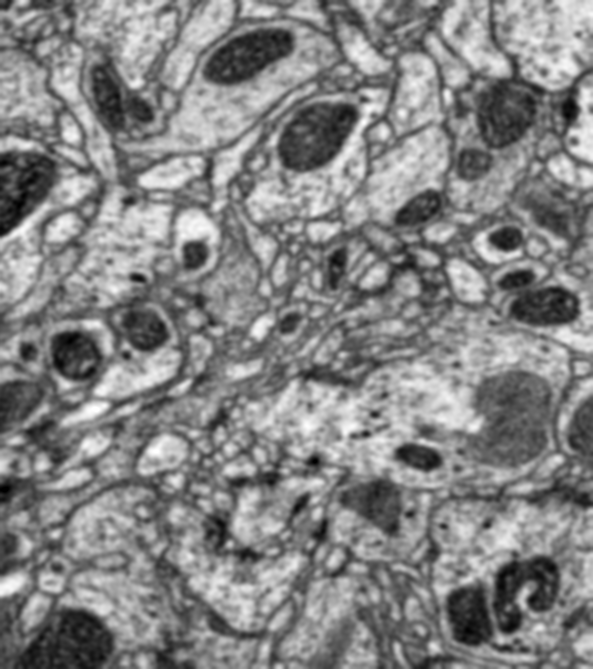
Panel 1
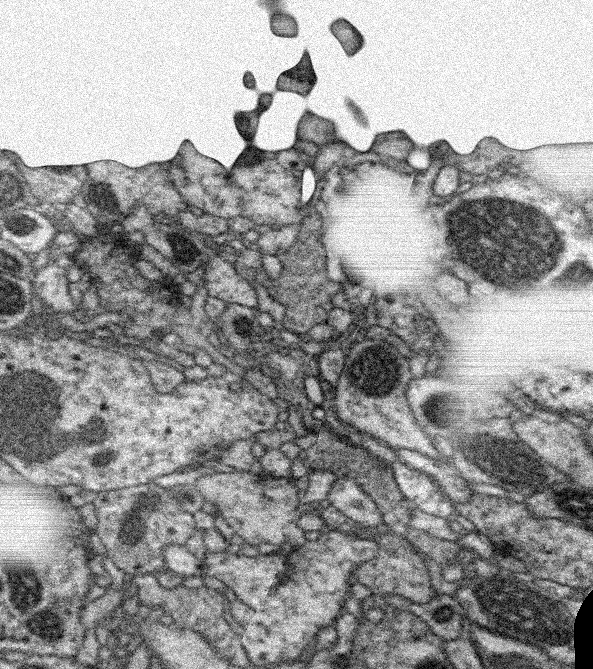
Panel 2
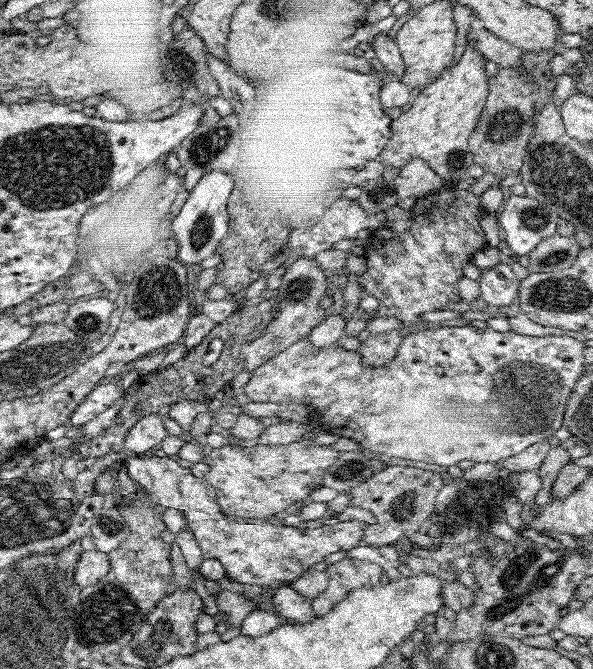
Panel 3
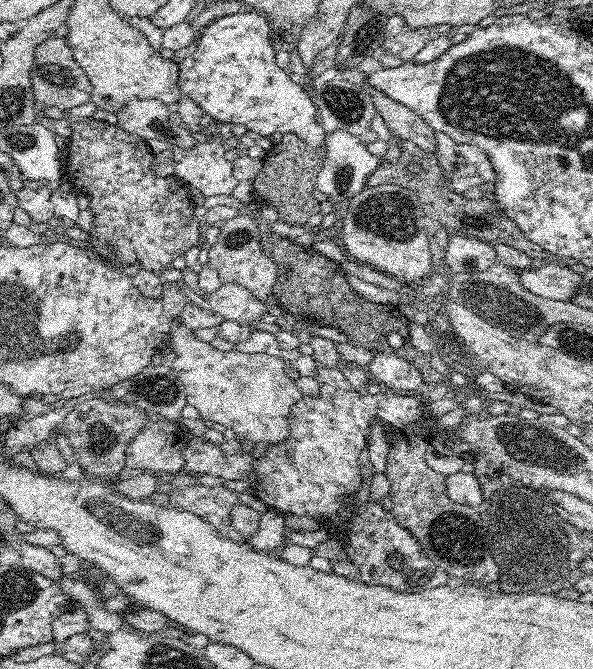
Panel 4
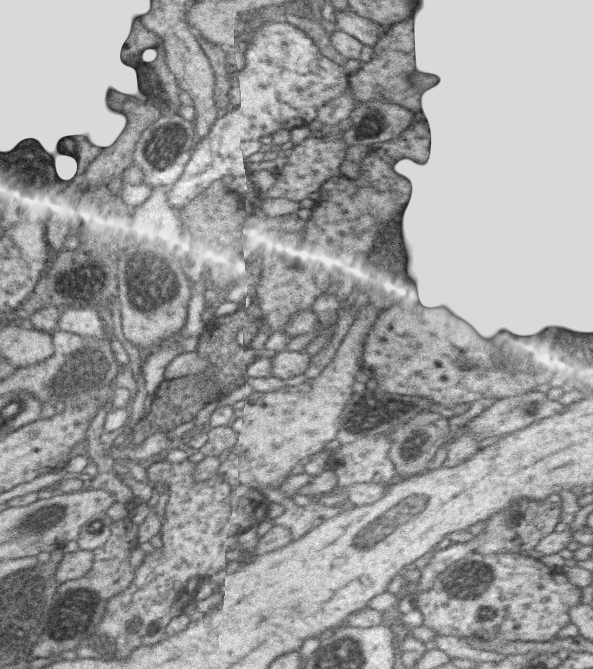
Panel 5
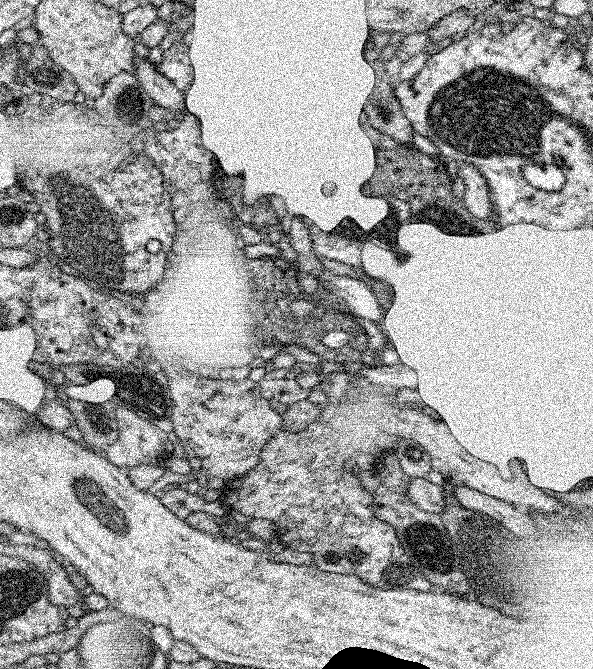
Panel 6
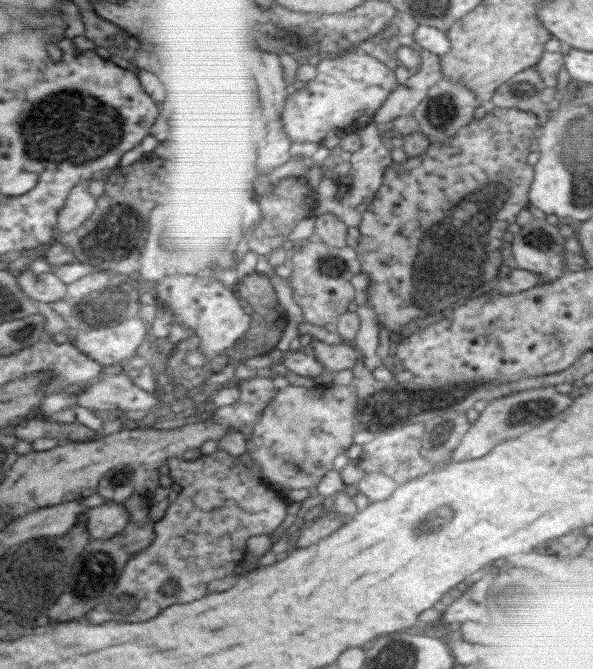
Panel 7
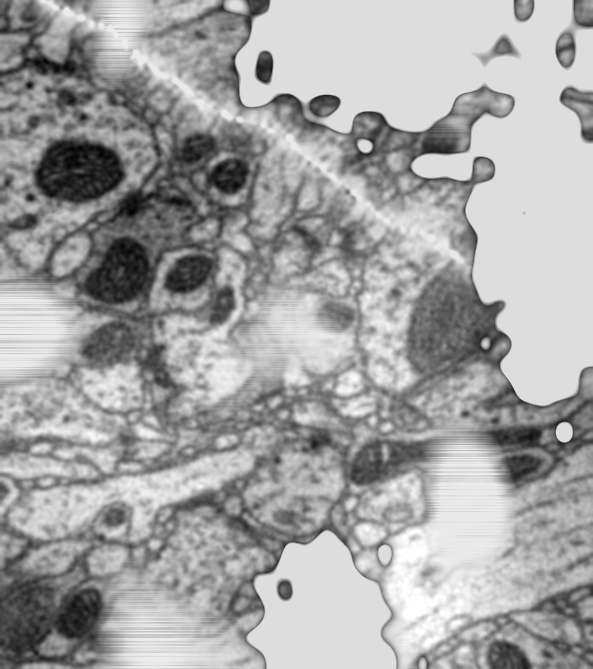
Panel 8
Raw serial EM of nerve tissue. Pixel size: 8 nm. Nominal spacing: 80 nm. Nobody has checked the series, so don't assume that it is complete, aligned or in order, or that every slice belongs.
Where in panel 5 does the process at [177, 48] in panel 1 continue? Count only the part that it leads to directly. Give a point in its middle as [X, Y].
[165, 14]

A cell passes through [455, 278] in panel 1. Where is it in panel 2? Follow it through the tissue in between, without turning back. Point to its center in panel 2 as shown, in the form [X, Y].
[51, 284]

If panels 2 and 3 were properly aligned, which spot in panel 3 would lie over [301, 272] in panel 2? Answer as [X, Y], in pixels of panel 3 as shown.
[251, 222]

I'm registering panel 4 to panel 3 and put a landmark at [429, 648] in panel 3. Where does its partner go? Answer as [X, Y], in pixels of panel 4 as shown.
[92, 584]

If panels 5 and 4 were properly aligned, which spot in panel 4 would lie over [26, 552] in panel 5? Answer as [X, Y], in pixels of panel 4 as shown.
[532, 477]

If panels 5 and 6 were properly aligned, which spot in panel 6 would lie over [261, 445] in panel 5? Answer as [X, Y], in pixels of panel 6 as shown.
[237, 435]

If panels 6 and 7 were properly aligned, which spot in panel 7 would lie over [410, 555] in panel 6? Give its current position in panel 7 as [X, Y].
[113, 586]

